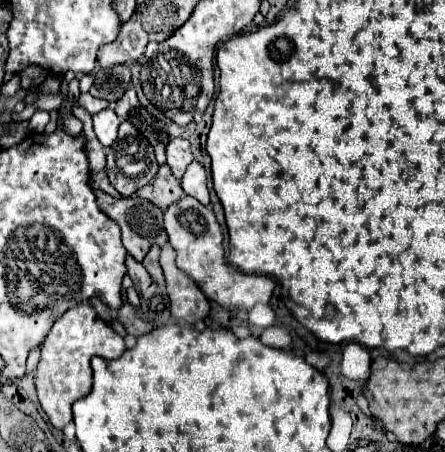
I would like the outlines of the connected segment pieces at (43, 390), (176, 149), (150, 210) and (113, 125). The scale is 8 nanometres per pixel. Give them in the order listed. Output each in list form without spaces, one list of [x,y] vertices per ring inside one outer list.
[[[79,305],[63,313],[55,325],[51,327],[47,339],[43,341],[41,359],[35,369],[35,385],[39,393],[39,403],[43,411],[47,413],[49,421],[55,429],[63,429],[73,421],[71,417],[71,405],[73,401],[85,397],[91,391],[91,357],[101,355],[107,360],[121,357],[125,351],[125,341],[119,333],[107,325],[93,307]]]
[[[169,137],[167,143],[167,165],[171,167],[173,175],[177,179],[183,177],[187,165],[193,161],[191,149],[189,149],[189,141],[187,139],[179,139],[179,137]]]
[[[101,189],[95,191],[95,197],[97,197],[97,205],[103,213],[107,213],[119,227],[121,227],[121,233],[123,233],[123,245],[125,249],[137,259],[137,261],[143,261],[143,257],[147,255],[149,247],[153,245],[159,245],[163,247],[167,243],[167,233],[163,229],[163,211],[153,205],[151,201],[143,201],[139,197],[127,197],[127,199],[117,199]]]
[[[111,107],[93,115],[93,129],[95,129],[95,135],[103,147],[109,147],[117,139],[119,125],[121,125],[121,121]]]

